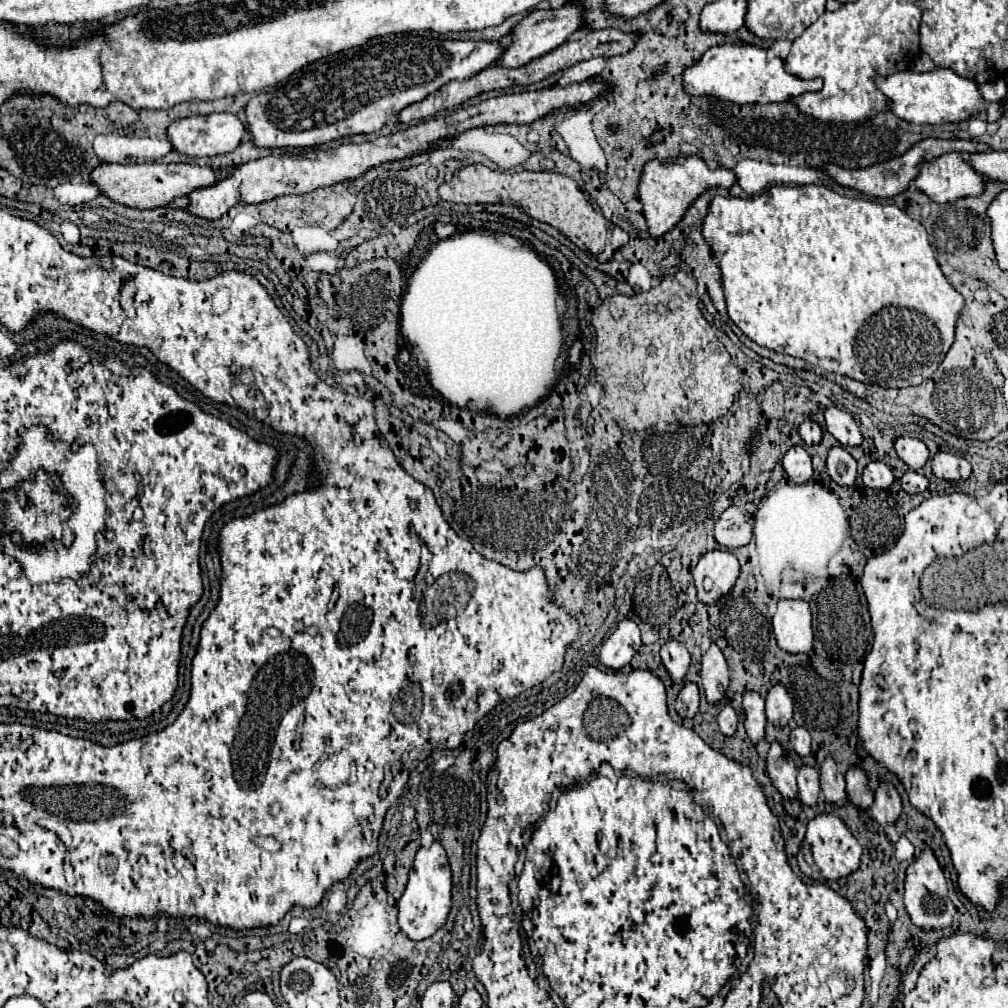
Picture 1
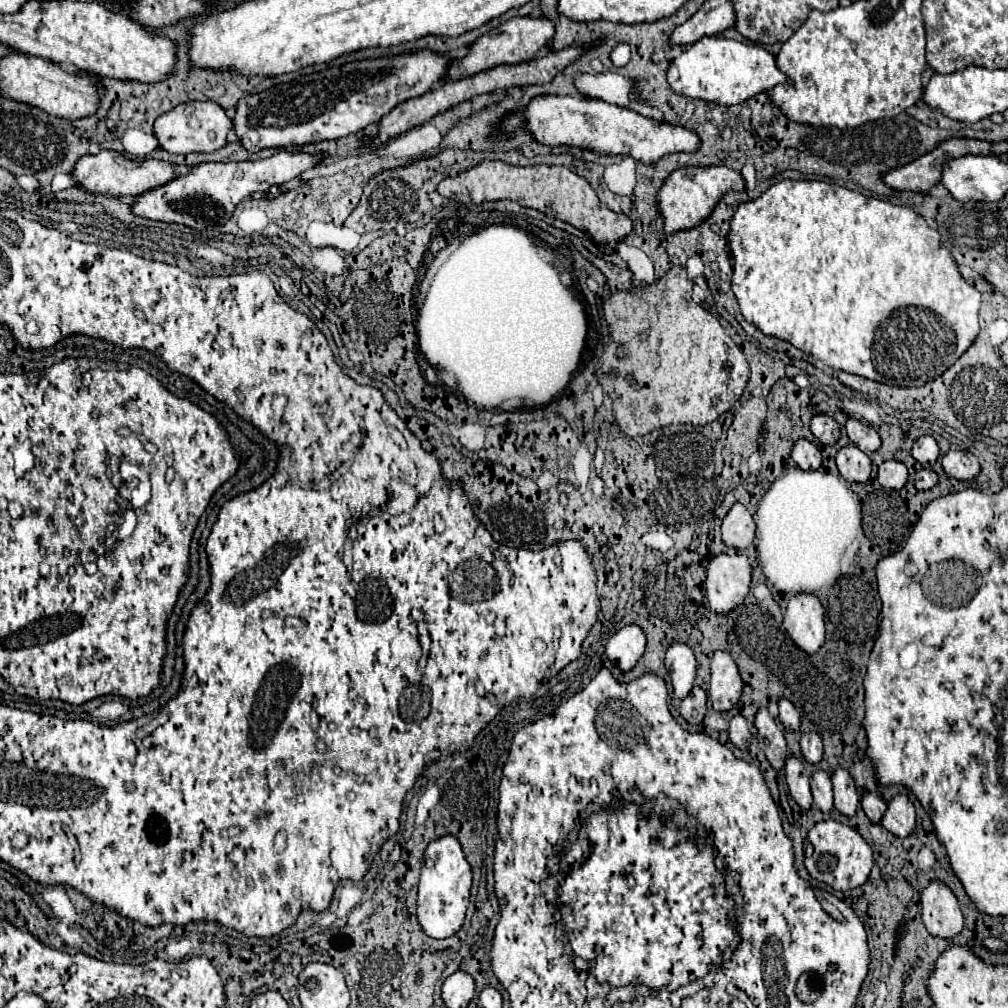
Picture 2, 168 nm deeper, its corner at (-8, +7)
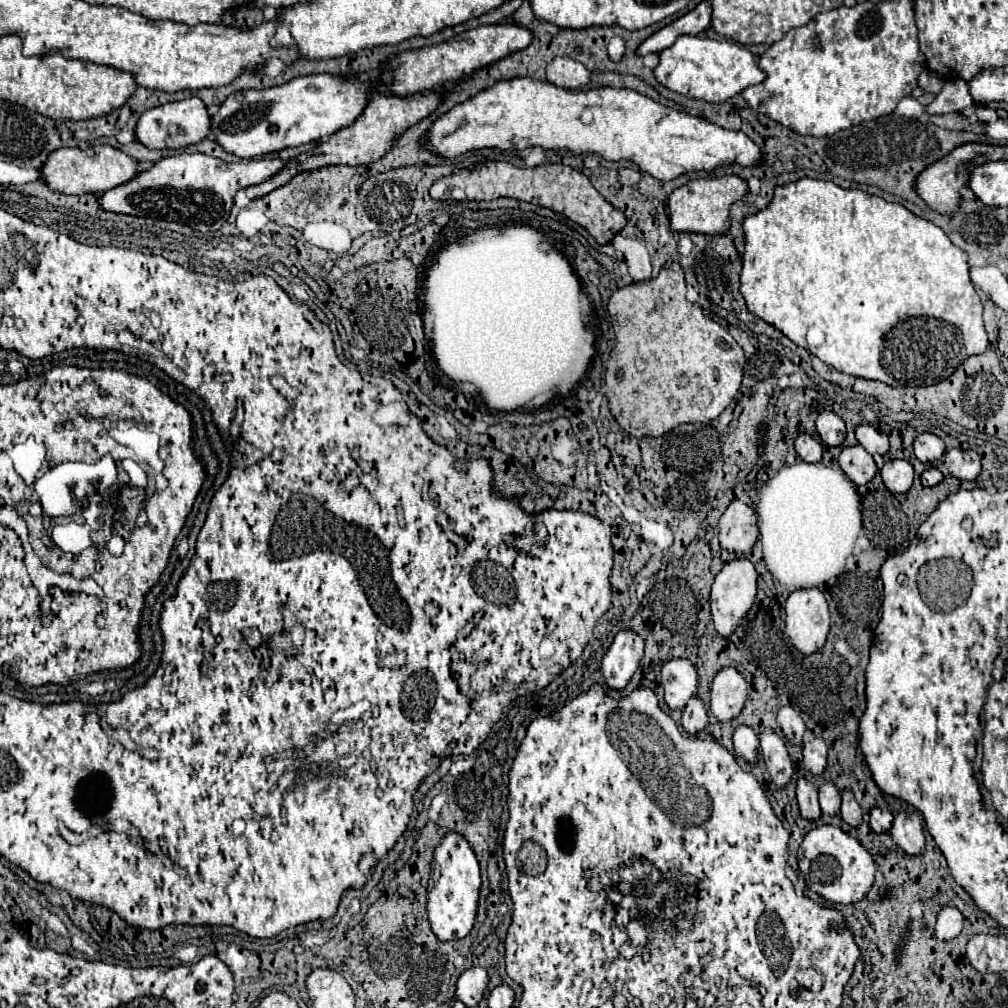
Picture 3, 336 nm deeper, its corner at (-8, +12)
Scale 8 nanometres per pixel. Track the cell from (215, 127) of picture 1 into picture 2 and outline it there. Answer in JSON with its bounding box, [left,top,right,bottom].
[155,101,233,153]

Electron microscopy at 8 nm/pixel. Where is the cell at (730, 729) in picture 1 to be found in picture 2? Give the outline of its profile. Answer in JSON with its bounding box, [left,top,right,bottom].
[729,715,751,749]

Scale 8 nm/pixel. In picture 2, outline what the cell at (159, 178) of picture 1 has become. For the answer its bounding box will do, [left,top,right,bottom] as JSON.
[73,151,177,197]

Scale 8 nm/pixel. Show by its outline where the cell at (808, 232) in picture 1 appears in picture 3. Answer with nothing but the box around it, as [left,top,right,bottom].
[741,178,987,386]

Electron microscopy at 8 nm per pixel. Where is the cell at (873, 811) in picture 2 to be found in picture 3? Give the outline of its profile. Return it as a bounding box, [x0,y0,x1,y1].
[869,808,893,834]

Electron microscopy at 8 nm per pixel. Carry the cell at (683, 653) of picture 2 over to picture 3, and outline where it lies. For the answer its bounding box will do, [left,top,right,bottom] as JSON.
[663,658,697,710]

